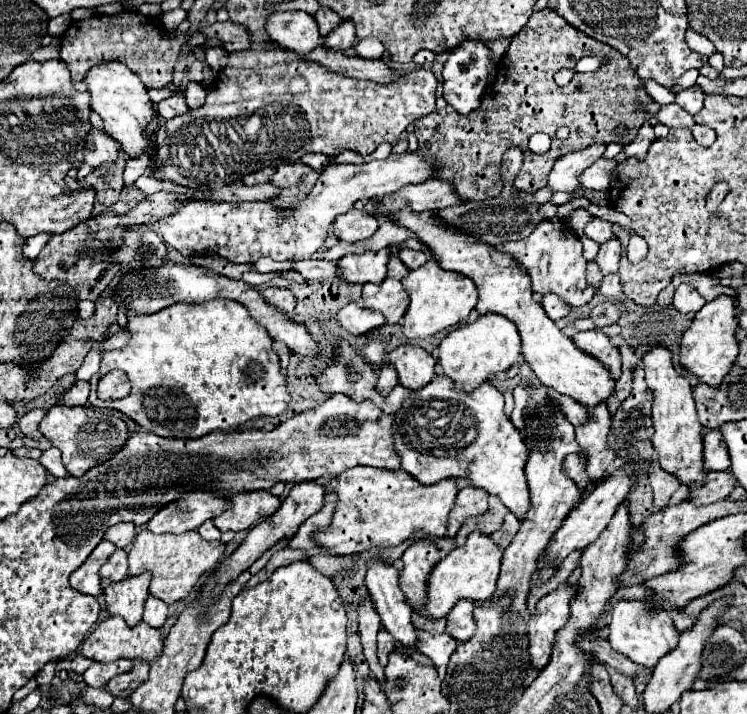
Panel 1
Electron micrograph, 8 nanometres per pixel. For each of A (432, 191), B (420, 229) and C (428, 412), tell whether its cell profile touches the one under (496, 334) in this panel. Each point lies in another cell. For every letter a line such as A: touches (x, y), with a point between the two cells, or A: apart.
A: apart
B: touches (513, 324)
C: touches (462, 390)

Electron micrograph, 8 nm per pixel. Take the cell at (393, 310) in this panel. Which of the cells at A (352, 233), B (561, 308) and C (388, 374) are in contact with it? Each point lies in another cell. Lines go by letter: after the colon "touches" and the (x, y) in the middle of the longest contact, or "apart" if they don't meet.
A: apart
B: apart
C: apart

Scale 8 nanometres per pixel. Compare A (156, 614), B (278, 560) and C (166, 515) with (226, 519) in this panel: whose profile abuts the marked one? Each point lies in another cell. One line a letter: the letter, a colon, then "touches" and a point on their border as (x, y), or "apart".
A: apart
B: apart
C: touches (225, 509)

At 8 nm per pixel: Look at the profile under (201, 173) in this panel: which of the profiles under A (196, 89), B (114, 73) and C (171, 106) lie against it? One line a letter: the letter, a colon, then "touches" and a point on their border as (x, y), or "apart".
A: touches (203, 103)
B: touches (155, 147)
C: touches (175, 116)

